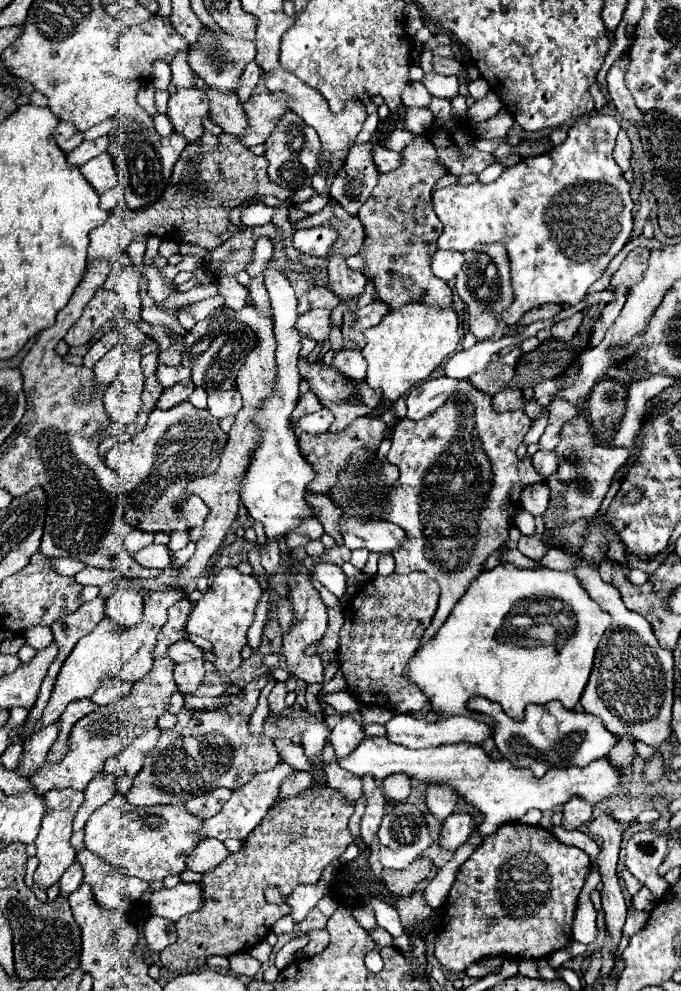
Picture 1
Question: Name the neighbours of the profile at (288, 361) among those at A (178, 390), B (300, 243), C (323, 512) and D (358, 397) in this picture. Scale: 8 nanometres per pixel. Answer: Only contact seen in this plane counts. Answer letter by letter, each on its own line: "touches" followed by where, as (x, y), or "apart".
A: apart
B: apart
C: touches (310, 505)
D: touches (297, 368)

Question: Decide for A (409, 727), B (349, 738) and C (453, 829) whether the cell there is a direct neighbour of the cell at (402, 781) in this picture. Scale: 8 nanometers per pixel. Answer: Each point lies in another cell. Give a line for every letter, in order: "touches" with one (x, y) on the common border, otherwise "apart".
A: apart
B: apart
C: apart

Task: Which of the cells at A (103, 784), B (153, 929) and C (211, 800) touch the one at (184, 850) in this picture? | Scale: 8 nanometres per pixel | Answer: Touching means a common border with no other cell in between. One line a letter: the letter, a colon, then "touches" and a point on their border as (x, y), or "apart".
A: touches (97, 808)
B: apart
C: touches (193, 813)

